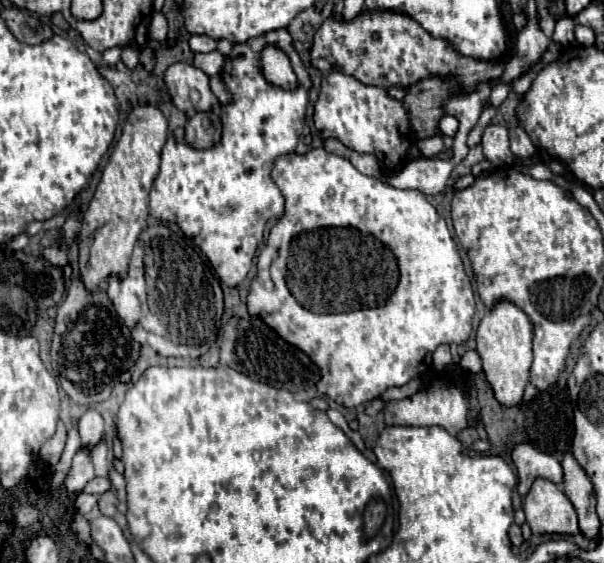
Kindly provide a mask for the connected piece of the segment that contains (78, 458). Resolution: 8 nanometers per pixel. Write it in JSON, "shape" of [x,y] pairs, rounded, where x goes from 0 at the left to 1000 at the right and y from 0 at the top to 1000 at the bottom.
{"shape":[[[132,796],[119,817],[119,831],[109,845],[106,863],[113,874],[136,874],[139,863],[156,849],[156,828],[152,828],[152,810],[146,796]]]}

